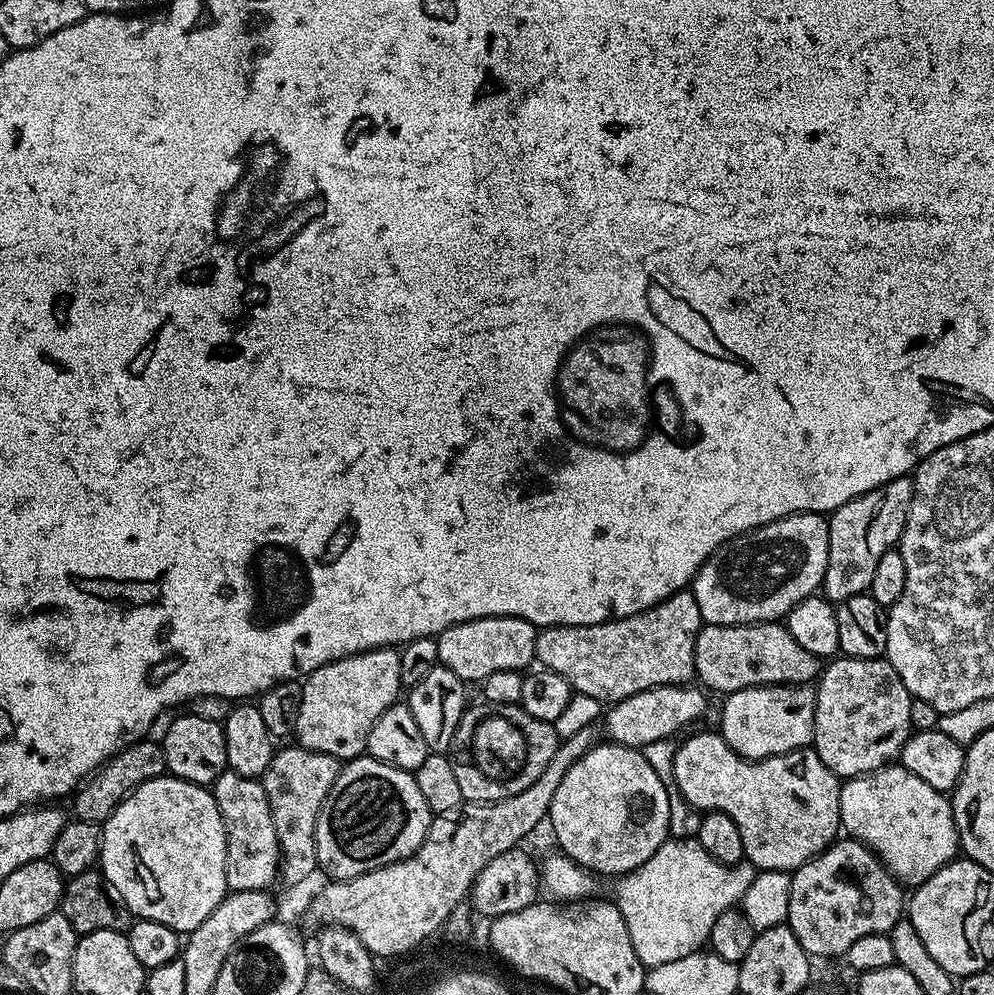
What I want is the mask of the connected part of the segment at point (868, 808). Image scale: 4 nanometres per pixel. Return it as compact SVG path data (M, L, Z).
M885 766L866 776L845 779L840 786L840 822L843 831L851 839L865 844L884 863L891 876L904 886L926 883L935 872L957 859L960 852L951 799L945 793L934 790L934 786L922 782L918 774L910 774L910 770L902 766Z

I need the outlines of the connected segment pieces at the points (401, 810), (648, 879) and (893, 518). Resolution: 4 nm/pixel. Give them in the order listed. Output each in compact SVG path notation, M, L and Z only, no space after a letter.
M367 754L357 756L341 767L340 776L318 814L319 871L332 880L349 880L406 860L422 846L433 815L413 773L378 762Z
M695 837L664 840L642 866L617 881L614 902L626 922L630 942L639 960L646 968L656 967L701 951L711 939L714 923L742 900L757 873L757 869L747 862L726 865L712 859Z
M899 476L897 480L886 482L846 502L827 517L828 561L822 585L827 599L839 602L871 589L874 570L882 554L893 551L900 543L911 501L912 481L908 476Z

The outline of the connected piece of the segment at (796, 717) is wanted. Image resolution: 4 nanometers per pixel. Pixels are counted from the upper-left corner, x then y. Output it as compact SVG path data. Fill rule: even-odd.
M769 684L763 688L743 688L727 693L723 700L724 709L720 712L718 731L730 750L734 750L746 761L781 756L795 748L807 748L812 744L816 709L816 689L812 684Z

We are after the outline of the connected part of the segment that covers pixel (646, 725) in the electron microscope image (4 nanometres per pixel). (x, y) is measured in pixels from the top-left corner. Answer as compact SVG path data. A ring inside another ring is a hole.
M667 684L666 686L658 686L650 690L642 690L625 700L615 701L609 707L612 709L609 710L608 717L602 720L602 728L606 733L607 739L613 744L625 744L627 748L640 750L650 742L658 742L659 740L675 737L675 732L680 732L683 728L690 727L695 720L702 719L708 712L708 700L704 697L706 695L705 689L700 686L692 687Z

